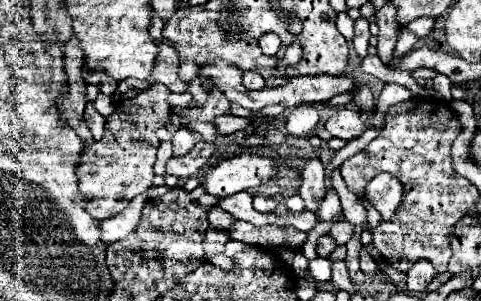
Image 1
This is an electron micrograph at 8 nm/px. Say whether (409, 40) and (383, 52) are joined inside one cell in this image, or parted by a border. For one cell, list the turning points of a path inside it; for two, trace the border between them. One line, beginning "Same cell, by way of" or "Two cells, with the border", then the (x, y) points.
Two cells, with the border (393, 60), (393, 52), (398, 40), (398, 33), (401, 32), (402, 27)

